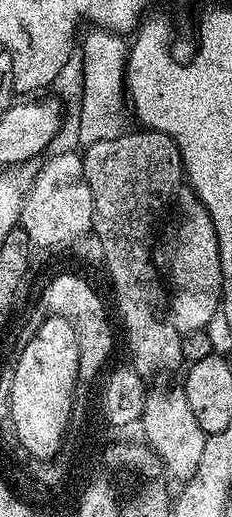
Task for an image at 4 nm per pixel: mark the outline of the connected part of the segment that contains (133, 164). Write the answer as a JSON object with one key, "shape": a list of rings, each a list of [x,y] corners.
{"shape":[[[131,129],[121,137],[97,141],[90,144],[82,154],[87,158],[87,178],[91,180],[92,191],[95,191],[98,208],[95,218],[98,219],[99,235],[102,235],[107,259],[111,262],[111,271],[114,271],[115,283],[118,284],[119,303],[123,306],[118,318],[127,334],[127,347],[131,350],[132,359],[130,362],[140,375],[150,377],[166,367],[175,367],[184,362],[183,335],[177,325],[173,325],[169,291],[161,278],[160,268],[158,271],[151,260],[151,226],[159,215],[159,195],[174,196],[180,190],[181,160],[178,156],[179,147],[173,137],[160,131],[138,130]]]}

